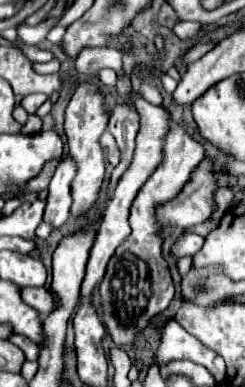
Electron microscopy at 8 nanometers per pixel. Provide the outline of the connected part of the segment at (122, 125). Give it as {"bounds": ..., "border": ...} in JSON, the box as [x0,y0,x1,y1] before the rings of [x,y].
{"bounds":[108,103,140,197],"border":[[[120,103],[112,109],[110,115],[110,125],[108,131],[114,135],[116,145],[120,149],[120,163],[114,167],[112,175],[110,175],[110,185],[108,185],[108,197],[112,195],[118,179],[126,173],[126,169],[132,163],[134,157],[134,149],[136,149],[136,135],[140,129],[140,115],[134,107],[130,107],[128,103]]]}

